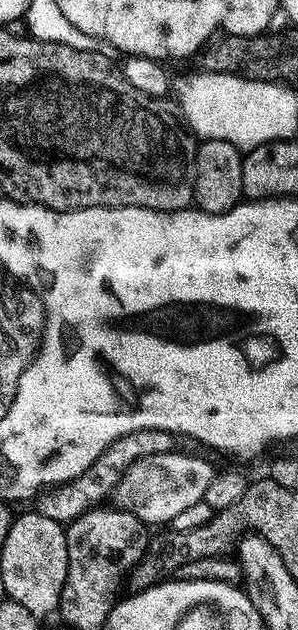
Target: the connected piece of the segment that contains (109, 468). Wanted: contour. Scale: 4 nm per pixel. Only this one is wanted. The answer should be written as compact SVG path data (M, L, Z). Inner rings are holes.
M138 431L118 439L105 454L97 457L97 461L93 461L93 465L89 465L89 469L85 469L85 473L81 473L81 477L59 484L58 487L50 490L49 495L43 500L40 498L39 507L37 507L38 514L64 525L70 523L78 515L83 515L91 508L110 500L107 498L110 495L112 498L116 494L124 475L134 463L154 455L164 455L167 451L174 451L177 447L175 443L177 443L176 436L170 435L168 431Z

